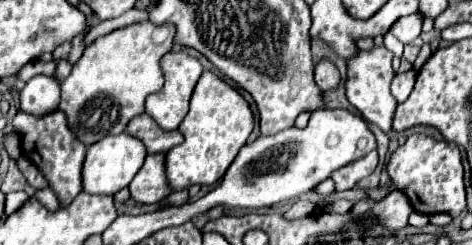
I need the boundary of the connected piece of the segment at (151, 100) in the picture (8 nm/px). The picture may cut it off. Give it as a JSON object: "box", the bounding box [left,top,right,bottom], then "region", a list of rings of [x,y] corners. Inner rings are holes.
{"box":[146,52,202,130],"region":[[[168,52],[162,56],[160,60],[160,66],[162,66],[162,72],[164,72],[164,78],[166,78],[166,84],[160,92],[156,94],[150,94],[146,98],[146,114],[152,116],[156,120],[156,124],[162,128],[162,130],[176,130],[180,126],[180,122],[184,120],[186,112],[188,112],[188,102],[190,102],[190,96],[192,96],[192,90],[198,82],[198,78],[202,76],[202,64],[184,54],[184,52]]]}

